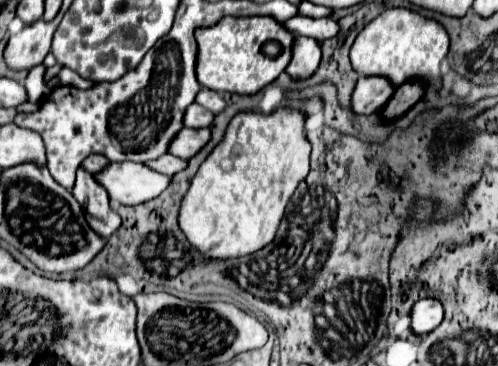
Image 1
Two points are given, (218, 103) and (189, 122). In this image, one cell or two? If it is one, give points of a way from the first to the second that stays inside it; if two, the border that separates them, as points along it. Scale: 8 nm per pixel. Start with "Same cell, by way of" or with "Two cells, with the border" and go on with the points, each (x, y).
Two cells, with the border (195, 101), (198, 104), (200, 104), (200, 106), (203, 106), (204, 108), (207, 108), (210, 112), (213, 112), (215, 115)

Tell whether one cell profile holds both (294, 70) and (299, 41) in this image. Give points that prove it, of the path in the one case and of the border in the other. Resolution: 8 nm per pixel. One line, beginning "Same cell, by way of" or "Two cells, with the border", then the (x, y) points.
Same cell, by way of (299, 56)

